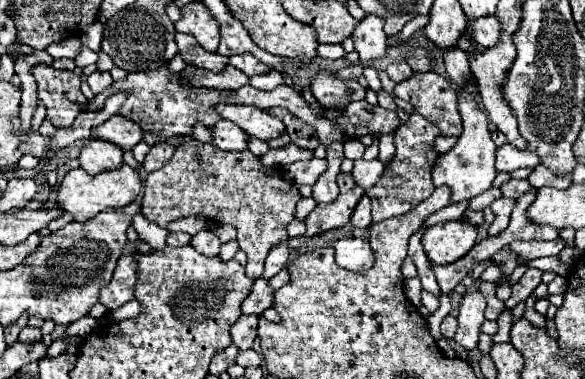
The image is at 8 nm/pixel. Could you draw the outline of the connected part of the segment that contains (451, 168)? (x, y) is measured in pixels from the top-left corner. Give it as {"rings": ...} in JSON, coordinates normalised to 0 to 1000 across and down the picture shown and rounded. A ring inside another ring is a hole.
{"rings":[[[785,240],[785,298],[791,314],[791,351],[781,367],[778,388],[764,398],[761,409],[750,409],[747,441],[737,451],[744,493],[750,488],[768,488],[774,499],[774,530],[791,530],[791,525],[809,525],[819,509],[832,504],[850,462],[846,446],[846,377],[839,372],[836,351],[836,314],[829,293],[822,288],[822,272],[815,266],[815,245],[788,245]]]}

